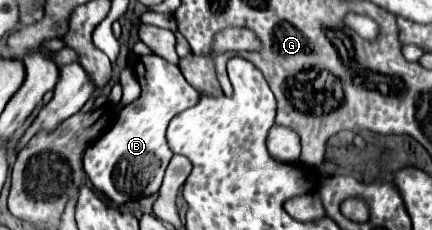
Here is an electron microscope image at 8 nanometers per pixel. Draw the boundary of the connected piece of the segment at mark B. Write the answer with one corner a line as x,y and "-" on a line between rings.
155,54
141,56
137,60
135,76
141,84
141,96
119,112
113,126
95,144
89,146
83,158
83,166
91,184
115,206
151,196
149,192
153,190
149,190
149,182
163,180
165,168
173,156
165,138
169,122
199,102
199,92
189,86
179,66

